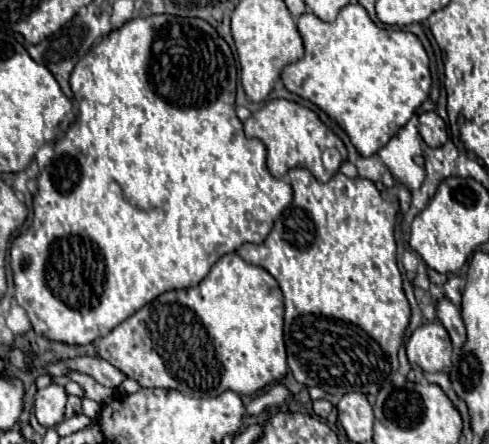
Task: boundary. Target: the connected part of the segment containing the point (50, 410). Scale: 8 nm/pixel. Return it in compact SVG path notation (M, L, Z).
M50 384L44 390L36 392L36 404L34 404L34 414L42 426L56 426L58 422L64 420L64 406L66 406L68 394L64 386L60 384Z

